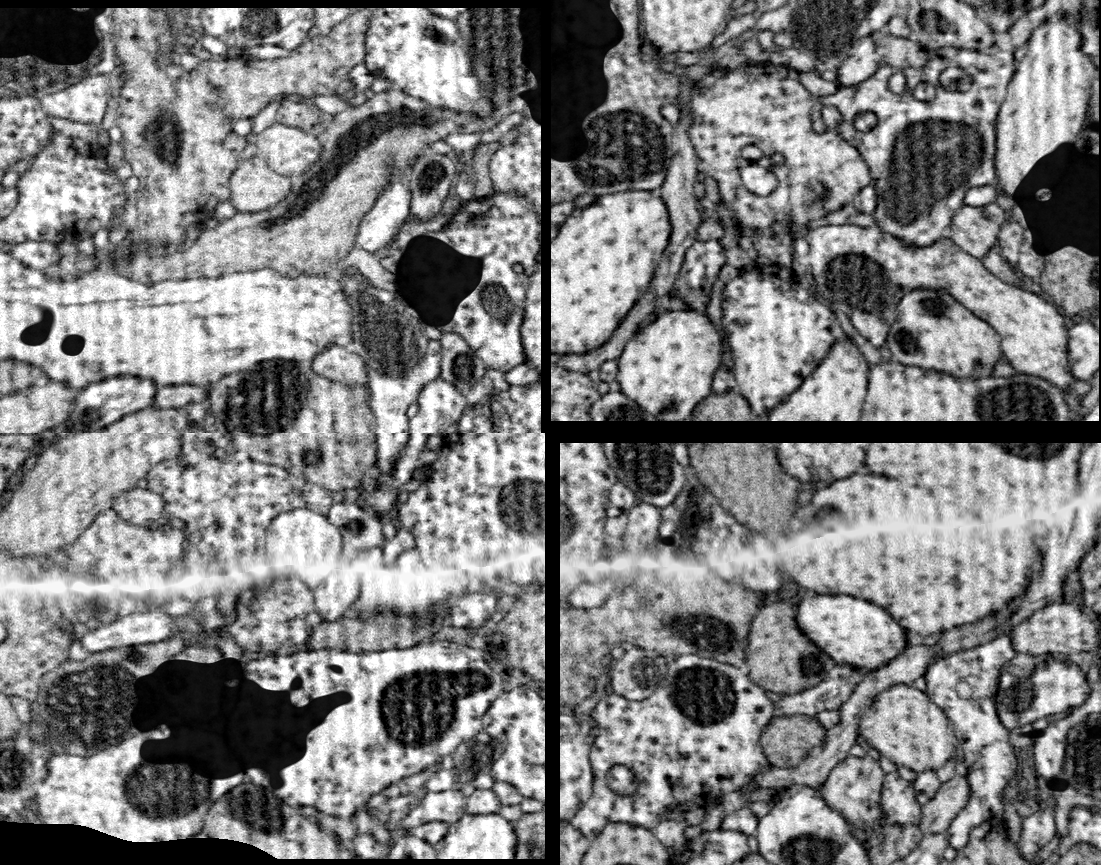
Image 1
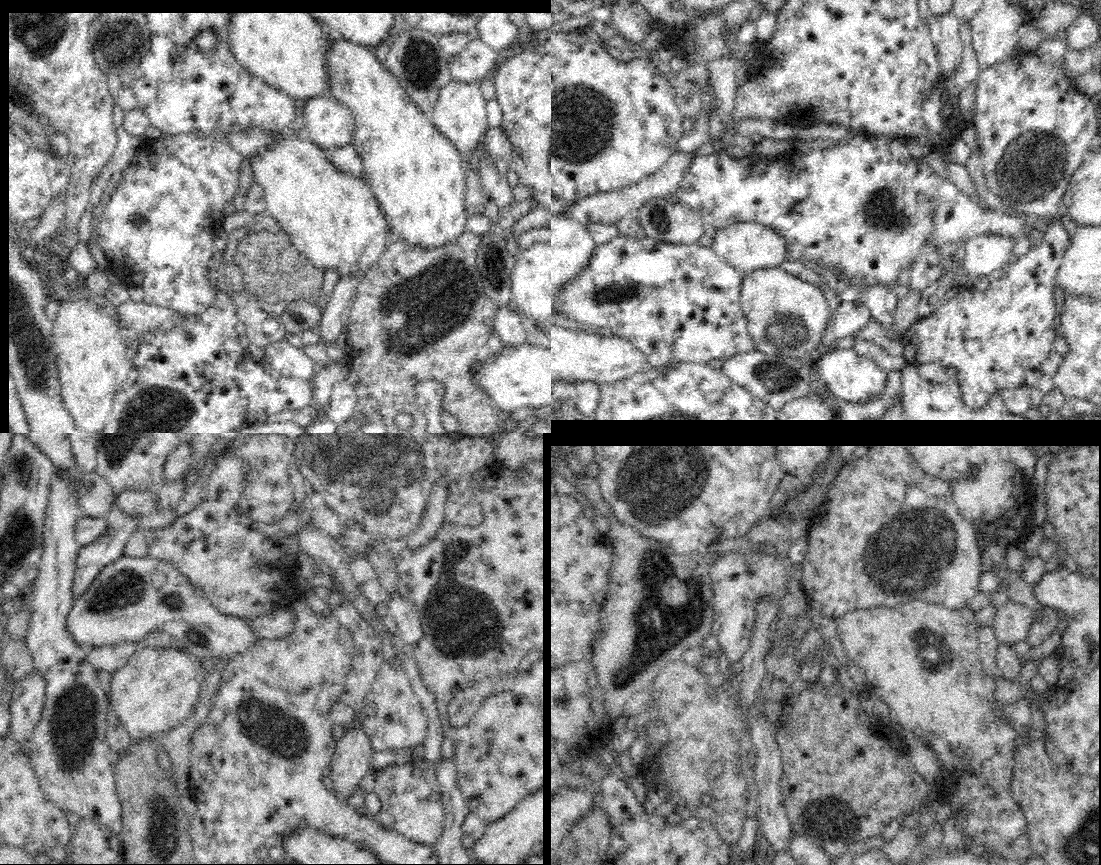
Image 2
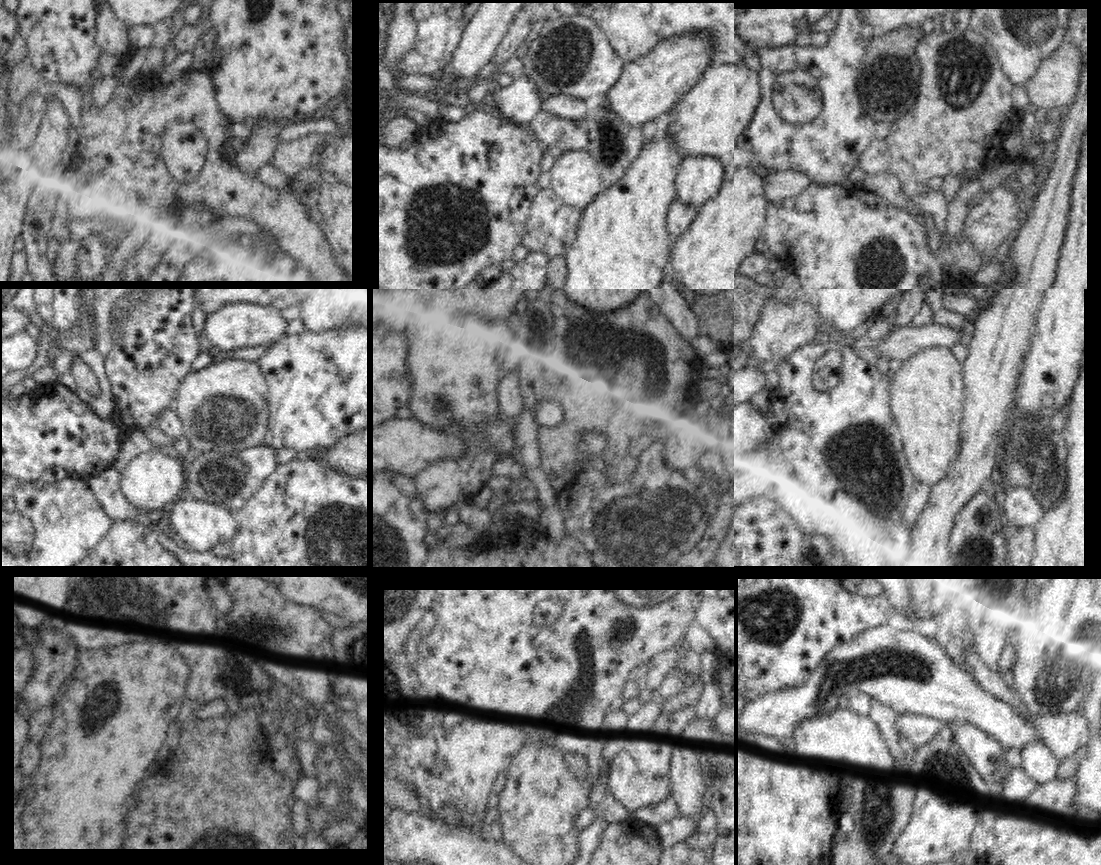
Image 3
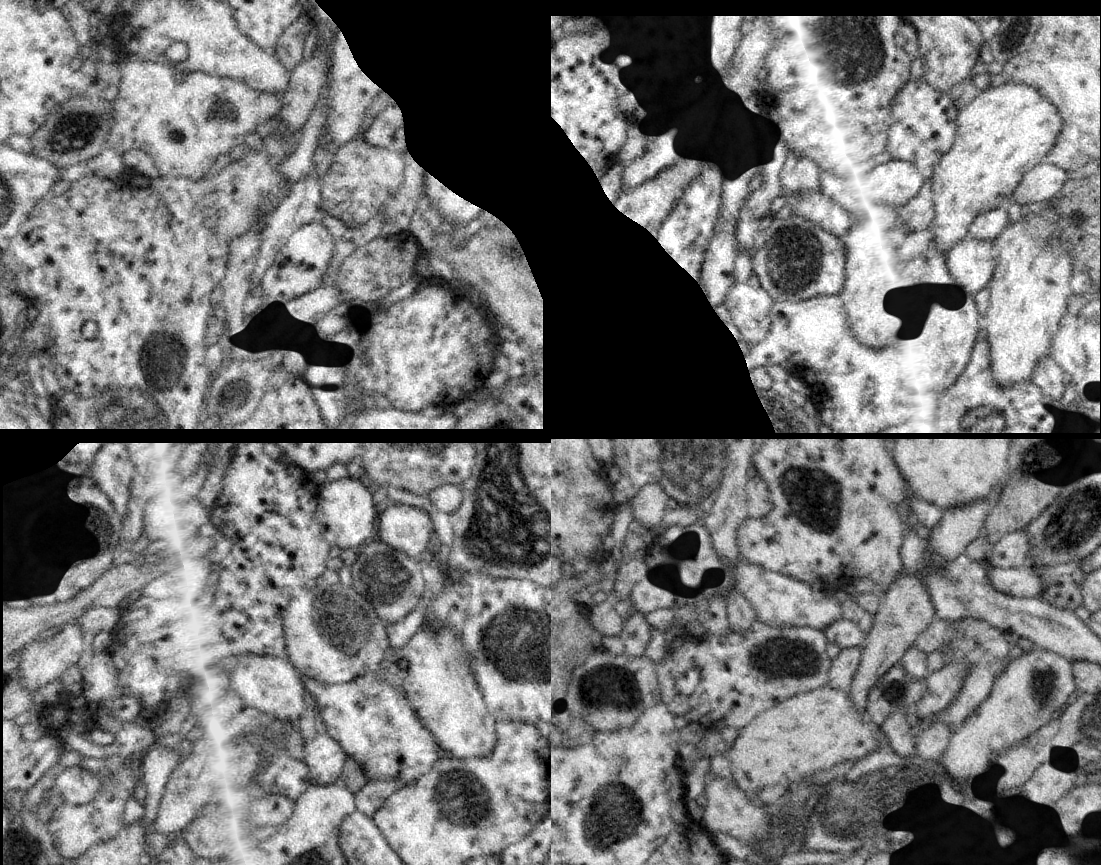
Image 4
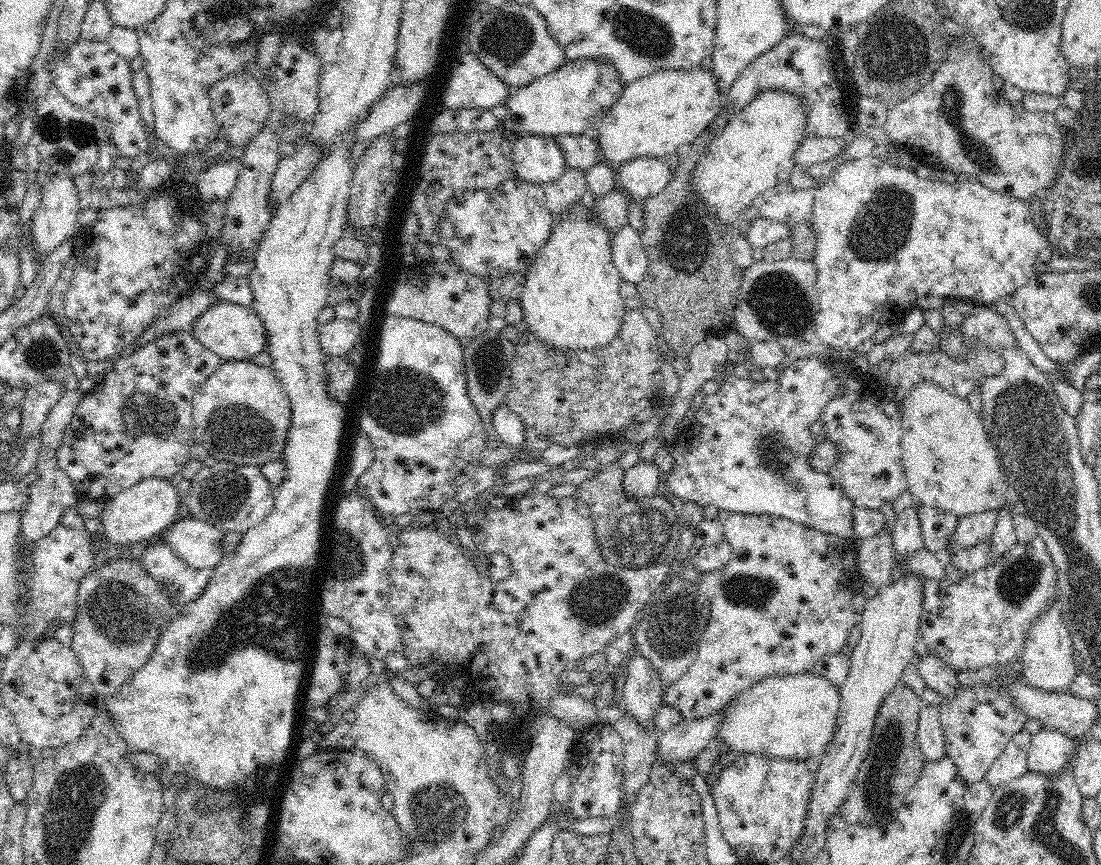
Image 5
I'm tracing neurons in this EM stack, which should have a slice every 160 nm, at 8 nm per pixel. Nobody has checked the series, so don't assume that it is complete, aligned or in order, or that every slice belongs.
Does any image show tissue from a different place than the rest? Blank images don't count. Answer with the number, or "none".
1

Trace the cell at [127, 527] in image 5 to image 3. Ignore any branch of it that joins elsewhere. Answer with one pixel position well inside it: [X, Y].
[149, 482]

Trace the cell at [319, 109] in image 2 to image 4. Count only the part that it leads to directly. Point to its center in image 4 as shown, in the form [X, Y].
[971, 260]

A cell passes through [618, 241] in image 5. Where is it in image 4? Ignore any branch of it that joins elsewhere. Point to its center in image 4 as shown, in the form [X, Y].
[1038, 184]

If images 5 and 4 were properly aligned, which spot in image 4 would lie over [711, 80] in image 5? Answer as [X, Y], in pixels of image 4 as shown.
[930, 364]

